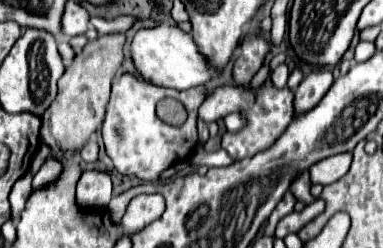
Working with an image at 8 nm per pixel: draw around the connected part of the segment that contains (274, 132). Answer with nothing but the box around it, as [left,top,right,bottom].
[222,82,294,160]

